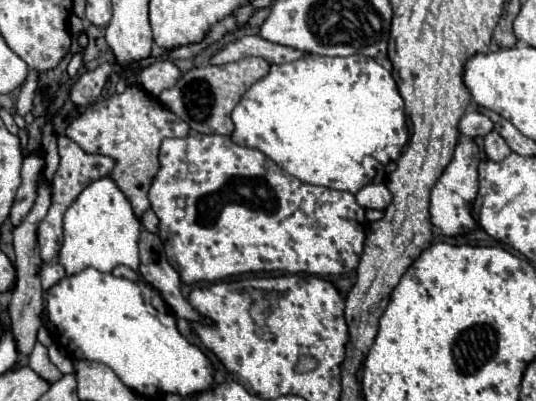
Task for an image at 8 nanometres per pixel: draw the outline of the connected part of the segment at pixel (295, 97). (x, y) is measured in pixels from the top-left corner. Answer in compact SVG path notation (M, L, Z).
M305 54L301 60L289 62L289 64L273 64L271 72L257 80L241 98L241 102L235 106L233 114L233 124L235 130L231 134L231 140L239 146L247 146L247 148L257 148L261 150L265 156L269 156L277 166L281 166L285 172L289 172L291 176L299 178L301 182L313 184L313 186L325 186L325 188L333 188L333 190L345 190L351 194L357 194L365 184L373 184L383 176L383 170L389 162L397 160L403 152L403 146L409 140L407 134L407 124L405 124L405 112L403 112L403 100L397 88L397 82L393 80L391 72L385 70L379 62L375 62L369 56L345 56L345 58L329 58L329 56L317 56L317 54Z

